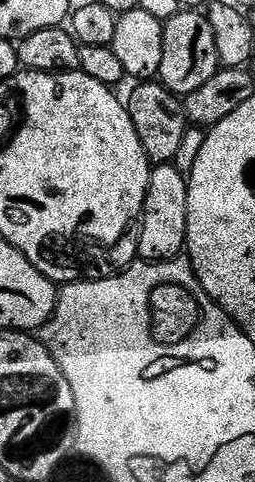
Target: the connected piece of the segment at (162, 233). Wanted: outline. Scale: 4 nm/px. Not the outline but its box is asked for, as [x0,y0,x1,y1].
[139,164,189,261]

